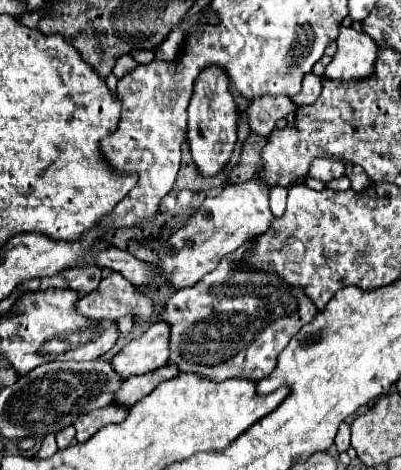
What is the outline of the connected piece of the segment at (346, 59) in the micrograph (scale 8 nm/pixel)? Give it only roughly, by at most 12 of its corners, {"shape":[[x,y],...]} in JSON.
{"shape":[[340,31],[338,51],[326,79],[348,83],[368,79],[378,47],[368,35]]}

